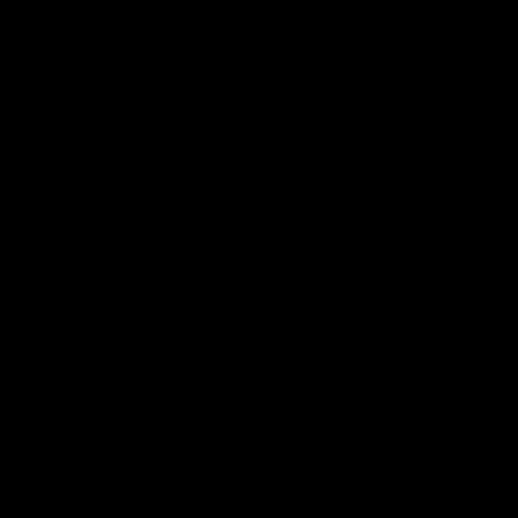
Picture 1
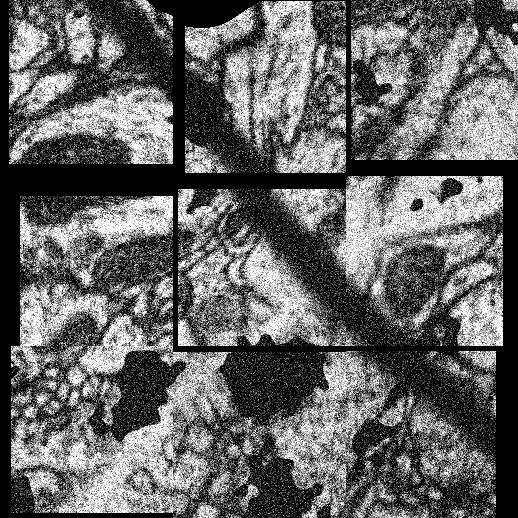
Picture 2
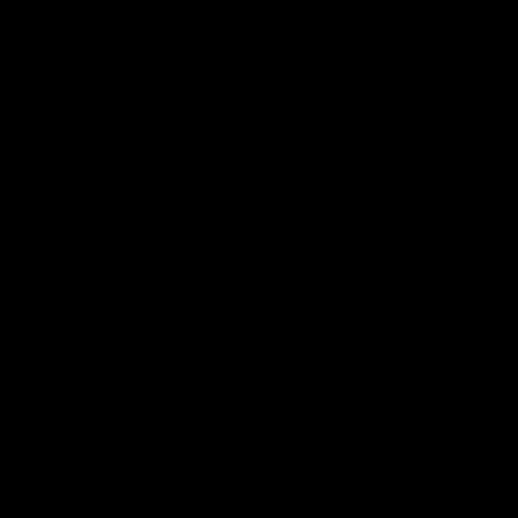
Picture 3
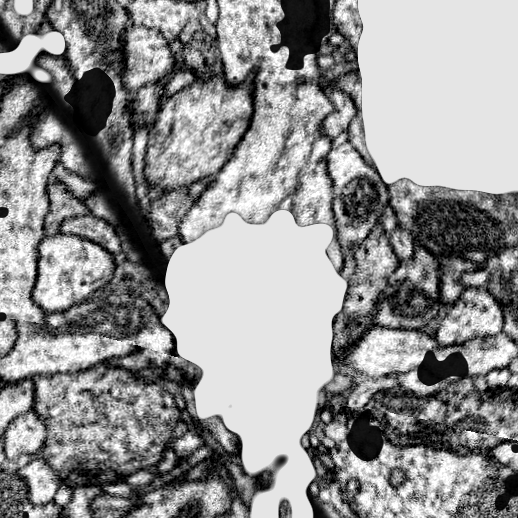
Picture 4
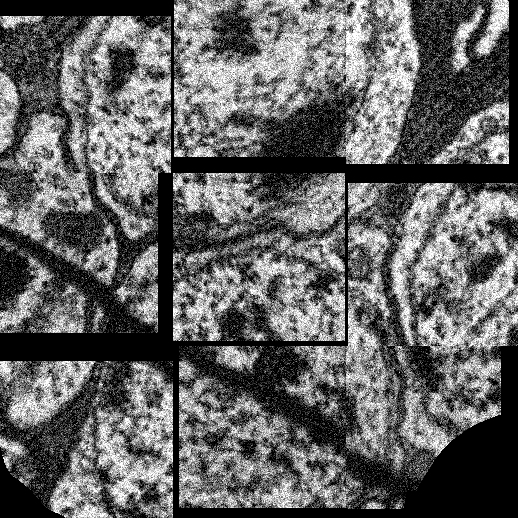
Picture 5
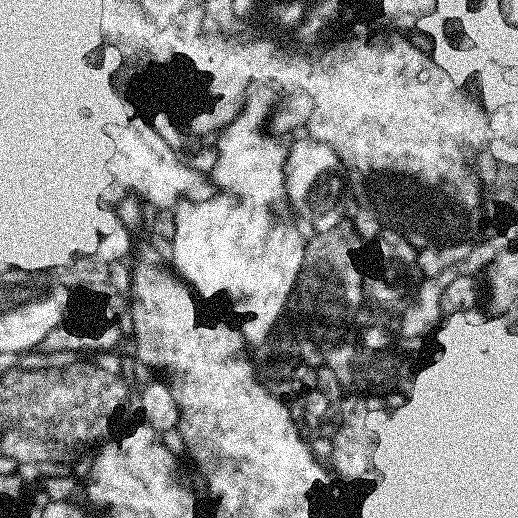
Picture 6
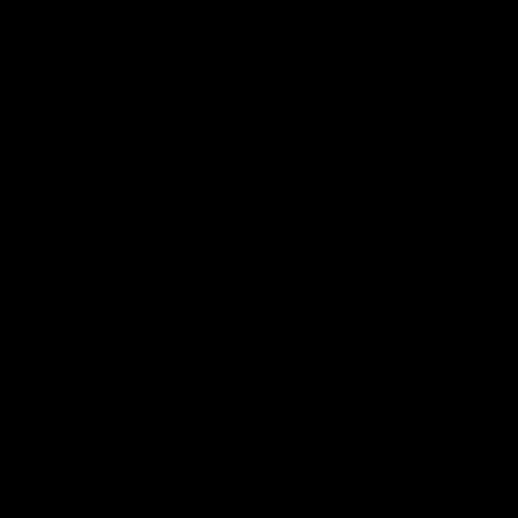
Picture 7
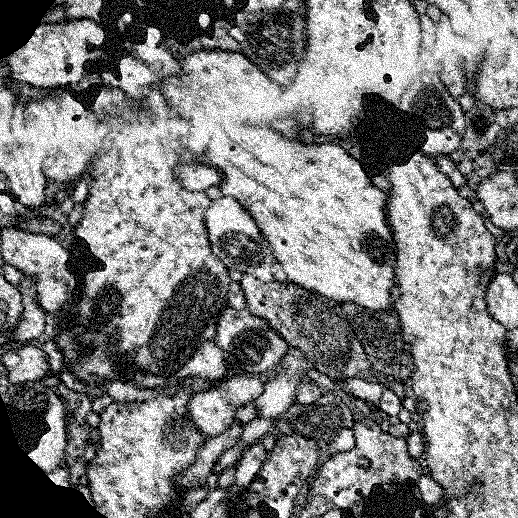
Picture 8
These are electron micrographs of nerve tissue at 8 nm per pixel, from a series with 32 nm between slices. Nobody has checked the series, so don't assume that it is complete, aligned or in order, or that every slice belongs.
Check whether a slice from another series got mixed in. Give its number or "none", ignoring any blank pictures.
5

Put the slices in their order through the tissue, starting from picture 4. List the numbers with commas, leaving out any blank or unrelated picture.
4, 2, 8, 6

